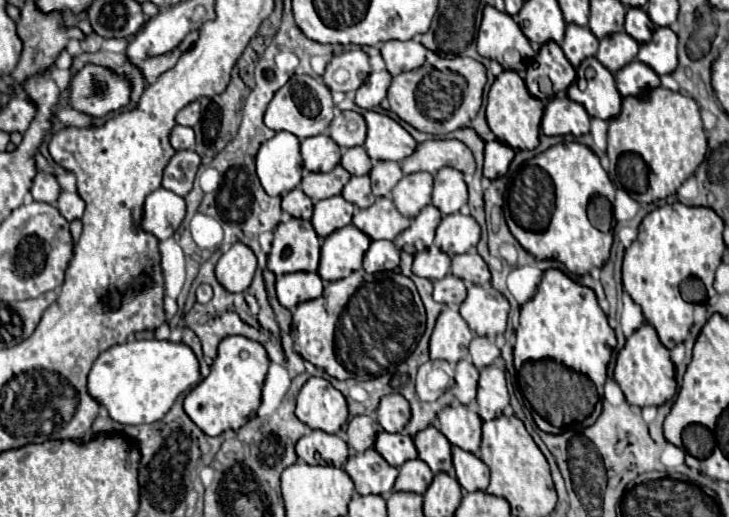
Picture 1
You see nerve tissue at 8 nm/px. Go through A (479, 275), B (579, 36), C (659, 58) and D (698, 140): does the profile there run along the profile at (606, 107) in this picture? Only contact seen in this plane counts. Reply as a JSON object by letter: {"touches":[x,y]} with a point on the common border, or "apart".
{"A":"apart","B":{"touches":[585,59]},"C":"apart","D":{"touches":[619,111]}}

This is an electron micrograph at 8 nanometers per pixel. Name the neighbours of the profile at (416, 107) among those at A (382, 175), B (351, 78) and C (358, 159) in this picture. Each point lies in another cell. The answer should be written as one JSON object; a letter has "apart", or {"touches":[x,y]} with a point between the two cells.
{"A":"apart","B":"apart","C":"apart"}

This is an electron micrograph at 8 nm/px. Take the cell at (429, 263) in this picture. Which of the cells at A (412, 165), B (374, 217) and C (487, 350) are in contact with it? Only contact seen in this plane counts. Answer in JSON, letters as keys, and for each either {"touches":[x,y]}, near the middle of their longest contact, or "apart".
{"A":"apart","B":"apart","C":"apart"}

